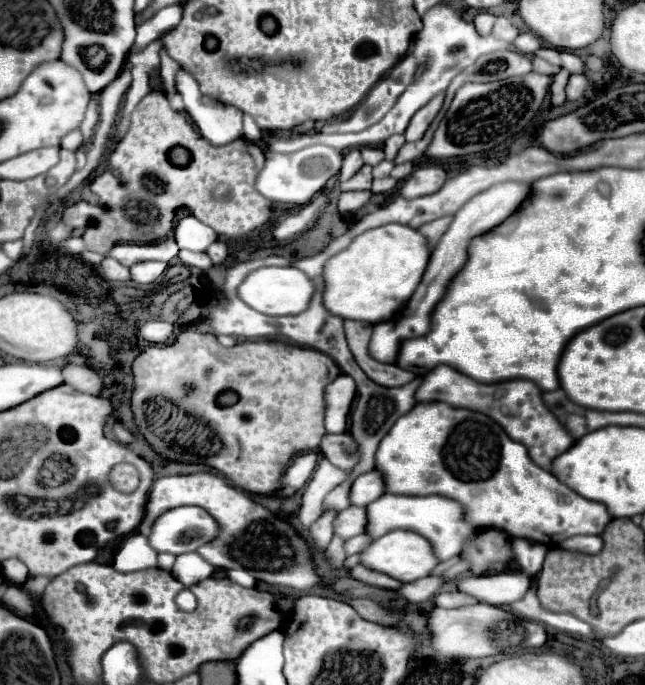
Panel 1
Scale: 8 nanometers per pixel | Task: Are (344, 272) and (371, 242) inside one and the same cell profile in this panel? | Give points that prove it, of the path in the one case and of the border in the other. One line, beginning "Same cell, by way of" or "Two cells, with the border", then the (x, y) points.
Same cell, by way of (363, 262)

